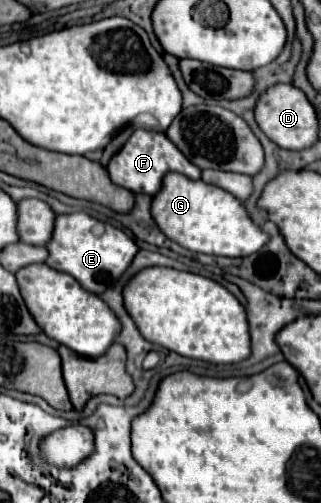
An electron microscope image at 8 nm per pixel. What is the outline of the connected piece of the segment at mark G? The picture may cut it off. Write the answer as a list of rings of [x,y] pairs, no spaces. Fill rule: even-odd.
[[[181,173],[165,175],[163,187],[153,199],[151,213],[169,239],[197,253],[245,257],[257,253],[269,241],[269,235],[249,217],[245,205],[237,201],[237,197],[205,181],[193,181]]]

